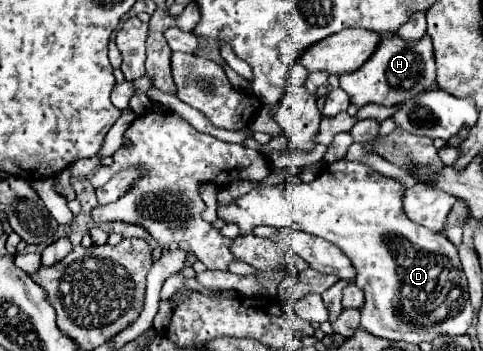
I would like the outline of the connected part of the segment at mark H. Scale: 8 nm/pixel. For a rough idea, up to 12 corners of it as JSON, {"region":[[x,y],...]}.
{"region":[[428,36],[382,38],[358,72],[340,76],[358,108],[396,106],[434,82]]}

